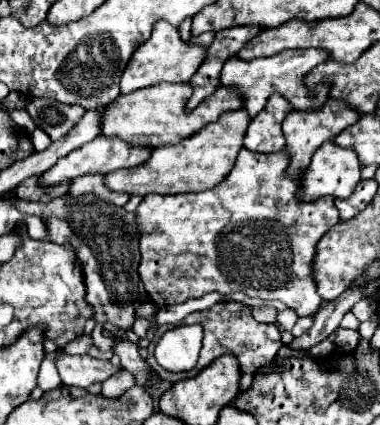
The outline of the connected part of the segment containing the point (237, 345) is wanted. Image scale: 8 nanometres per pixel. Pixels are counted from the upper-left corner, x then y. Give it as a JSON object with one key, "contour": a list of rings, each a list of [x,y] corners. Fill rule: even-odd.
{"contour":[[[215,303],[213,307],[205,309],[205,311],[197,311],[197,313],[191,313],[185,323],[199,323],[203,325],[203,331],[205,331],[205,337],[203,337],[203,349],[201,349],[201,355],[199,355],[199,361],[195,365],[197,371],[201,371],[205,365],[213,363],[215,359],[219,359],[221,355],[225,353],[235,353],[239,363],[241,363],[241,389],[245,391],[249,385],[251,385],[251,379],[255,375],[255,371],[263,365],[269,365],[277,351],[281,349],[281,333],[277,329],[277,325],[263,325],[263,323],[257,323],[253,317],[251,317],[251,307],[245,305],[245,303]]]}

